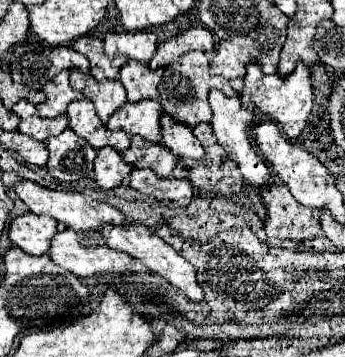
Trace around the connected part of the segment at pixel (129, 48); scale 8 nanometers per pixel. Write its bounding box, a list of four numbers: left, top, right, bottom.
[104,32,156,64]

